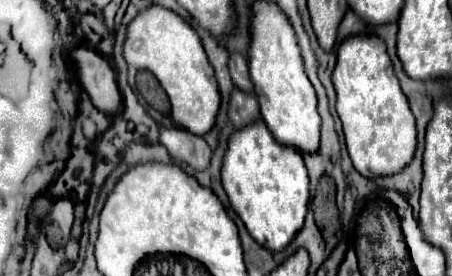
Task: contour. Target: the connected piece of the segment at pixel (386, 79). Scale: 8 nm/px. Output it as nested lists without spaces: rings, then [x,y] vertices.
[[[349,35],[343,39],[331,79],[337,93],[337,115],[343,123],[345,143],[355,169],[365,177],[401,171],[411,161],[411,153],[415,153],[417,129],[383,39],[375,35]]]

